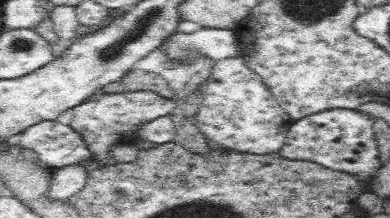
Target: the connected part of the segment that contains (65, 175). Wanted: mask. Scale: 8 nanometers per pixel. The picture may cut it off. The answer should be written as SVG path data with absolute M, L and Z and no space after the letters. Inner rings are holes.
M73 163L53 168L49 197L68 200L85 188L91 171L90 165L86 163Z

